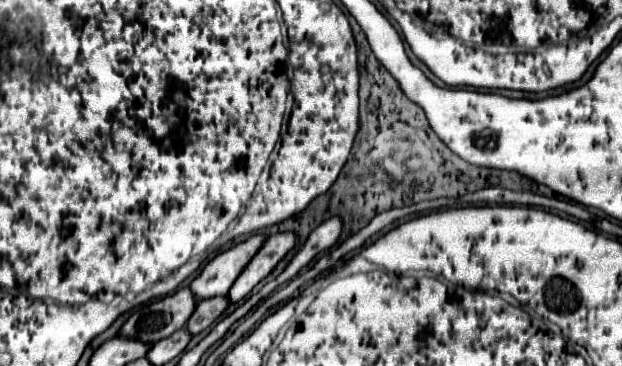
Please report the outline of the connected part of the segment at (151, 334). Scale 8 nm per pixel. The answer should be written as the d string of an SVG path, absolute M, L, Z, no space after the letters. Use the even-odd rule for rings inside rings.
M183 287L163 299L153 301L149 307L137 309L123 325L123 337L139 339L145 343L157 343L181 329L197 307L197 297L189 287Z

